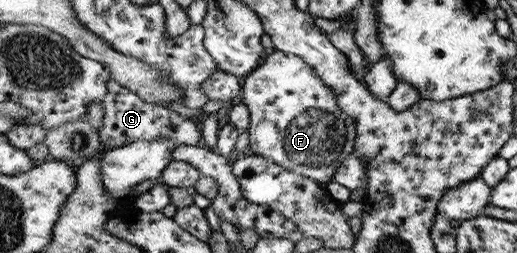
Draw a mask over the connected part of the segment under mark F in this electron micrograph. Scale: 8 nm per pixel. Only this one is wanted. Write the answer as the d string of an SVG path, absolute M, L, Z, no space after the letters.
M275 49L248 76L242 78L242 103L249 109L249 150L255 156L274 161L283 169L327 185L339 165L356 151L356 125L337 105L336 93L315 72L312 65Z

